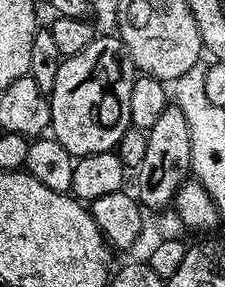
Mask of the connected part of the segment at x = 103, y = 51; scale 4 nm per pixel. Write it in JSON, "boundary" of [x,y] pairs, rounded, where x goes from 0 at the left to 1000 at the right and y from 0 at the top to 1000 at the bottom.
{"boundary":[[[418,129],[369,181],[333,181],[333,195],[284,206],[244,261],[244,307],[209,334],[231,477],[280,502],[329,554],[502,523],[582,436],[582,307],[600,233],[533,129],[498,129]]]}

